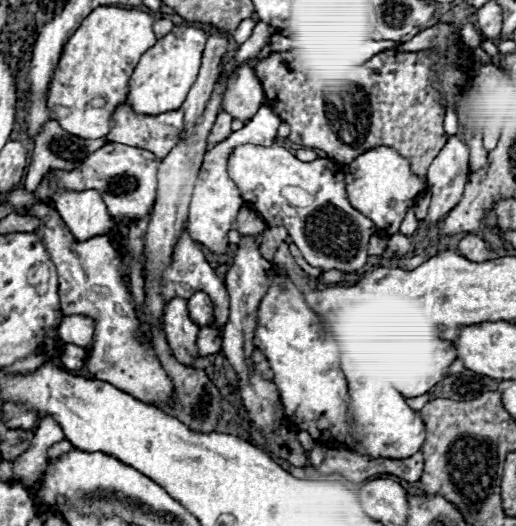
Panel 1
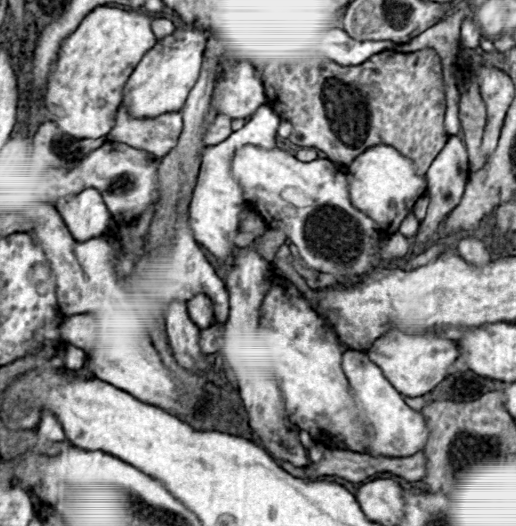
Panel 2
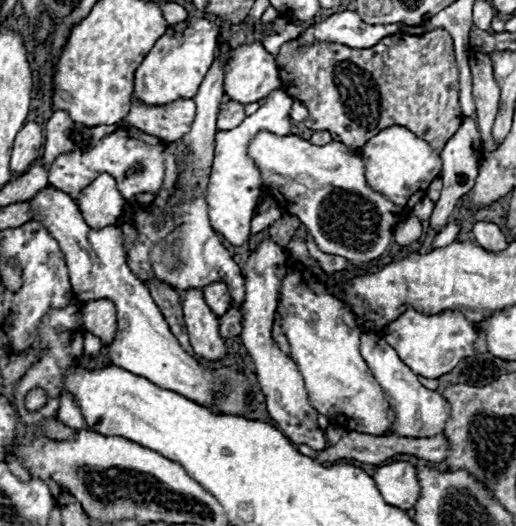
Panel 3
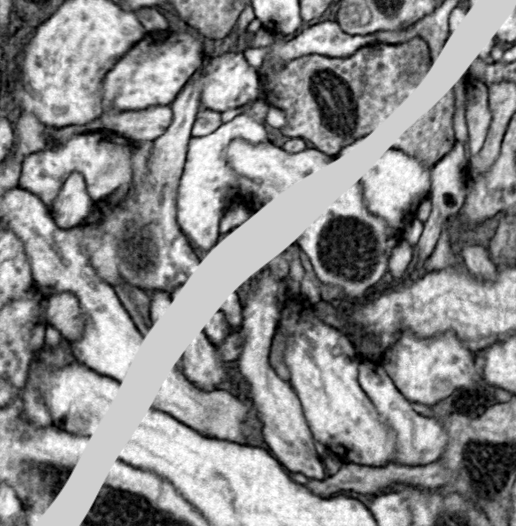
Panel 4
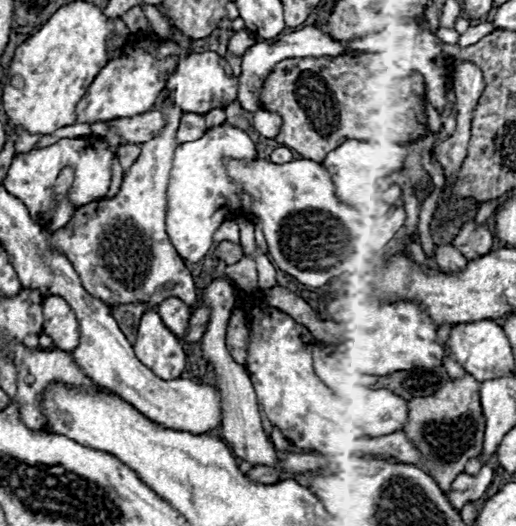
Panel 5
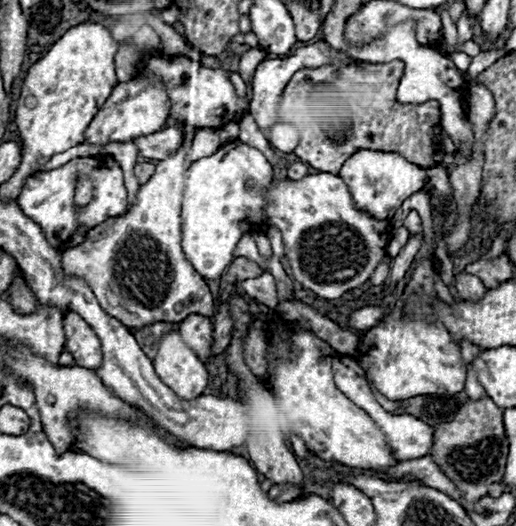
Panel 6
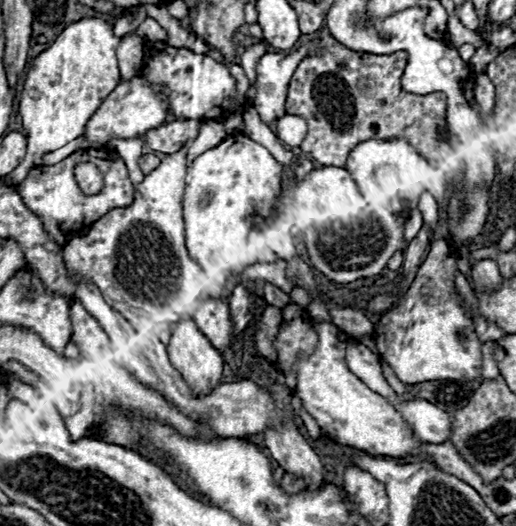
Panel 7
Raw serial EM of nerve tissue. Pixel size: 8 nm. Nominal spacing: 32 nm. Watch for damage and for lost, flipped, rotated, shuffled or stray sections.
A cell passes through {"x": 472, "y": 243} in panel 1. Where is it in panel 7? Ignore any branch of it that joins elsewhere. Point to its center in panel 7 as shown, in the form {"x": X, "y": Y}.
{"x": 485, "y": 274}

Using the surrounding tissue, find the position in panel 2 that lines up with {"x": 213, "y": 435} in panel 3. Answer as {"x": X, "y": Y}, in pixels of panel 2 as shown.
{"x": 195, "y": 450}

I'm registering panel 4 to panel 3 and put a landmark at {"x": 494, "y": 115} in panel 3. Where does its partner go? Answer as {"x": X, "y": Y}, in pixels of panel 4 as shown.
{"x": 484, "y": 137}

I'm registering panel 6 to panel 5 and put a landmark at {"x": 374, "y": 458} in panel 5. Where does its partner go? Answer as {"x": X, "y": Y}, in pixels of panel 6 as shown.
{"x": 400, "y": 484}

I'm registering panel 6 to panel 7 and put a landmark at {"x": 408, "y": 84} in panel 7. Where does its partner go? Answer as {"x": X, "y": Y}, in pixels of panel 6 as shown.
{"x": 403, "y": 92}

